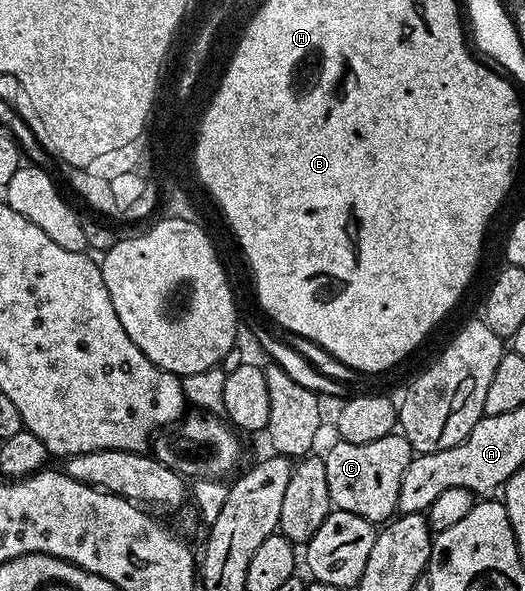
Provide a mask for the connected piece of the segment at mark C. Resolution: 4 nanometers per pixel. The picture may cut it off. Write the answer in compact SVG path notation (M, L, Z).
M394 431L375 443L347 443L340 439L323 453L327 467L327 491L334 510L385 523L398 512L399 487L415 450L400 432Z

